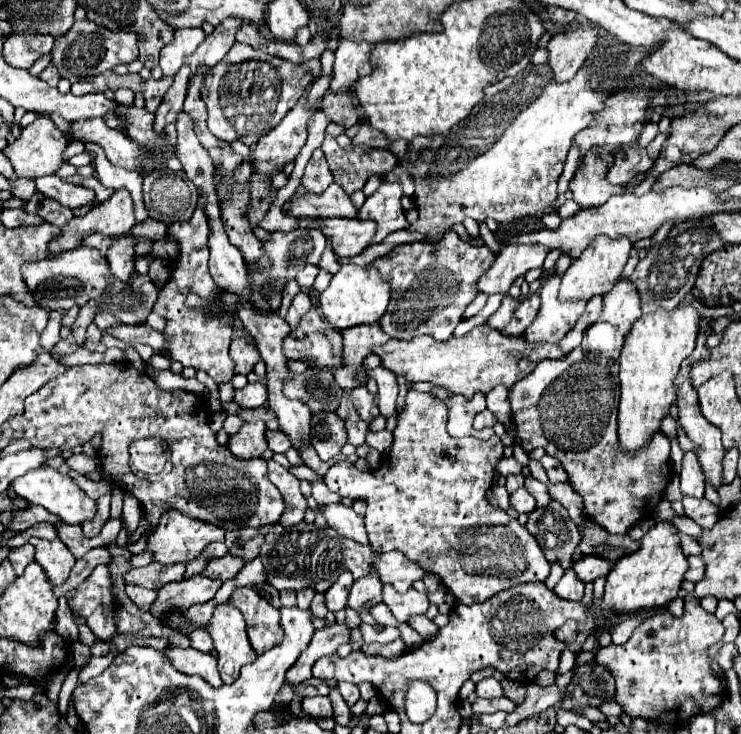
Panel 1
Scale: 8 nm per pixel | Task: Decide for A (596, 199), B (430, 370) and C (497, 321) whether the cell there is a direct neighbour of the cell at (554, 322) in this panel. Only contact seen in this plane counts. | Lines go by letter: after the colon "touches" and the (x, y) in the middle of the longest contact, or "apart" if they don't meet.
A: apart
B: touches (537, 343)
C: apart

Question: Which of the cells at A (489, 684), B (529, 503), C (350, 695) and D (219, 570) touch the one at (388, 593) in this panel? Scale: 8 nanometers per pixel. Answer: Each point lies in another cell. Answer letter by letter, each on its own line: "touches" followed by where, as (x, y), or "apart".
A: apart
B: apart
C: apart
D: apart

